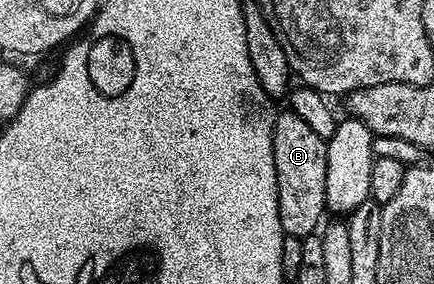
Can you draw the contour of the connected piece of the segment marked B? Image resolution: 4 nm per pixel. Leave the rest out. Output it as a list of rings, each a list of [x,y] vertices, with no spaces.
[[[294,111],[277,115],[272,128],[274,138],[274,170],[278,182],[278,210],[285,236],[311,236],[321,227],[326,216],[326,154],[328,141],[314,133]]]

